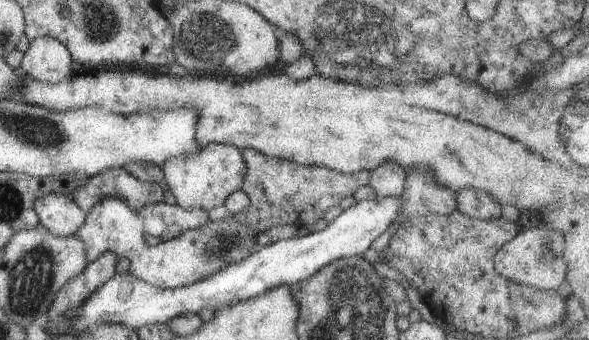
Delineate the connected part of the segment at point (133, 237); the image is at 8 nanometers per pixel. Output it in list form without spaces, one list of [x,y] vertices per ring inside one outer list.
[[[108,196],[97,201],[86,214],[85,222],[76,235],[84,242],[87,251],[87,263],[96,261],[104,252],[112,252],[115,256],[136,257],[148,245],[145,239],[145,225],[129,203],[118,196]]]

